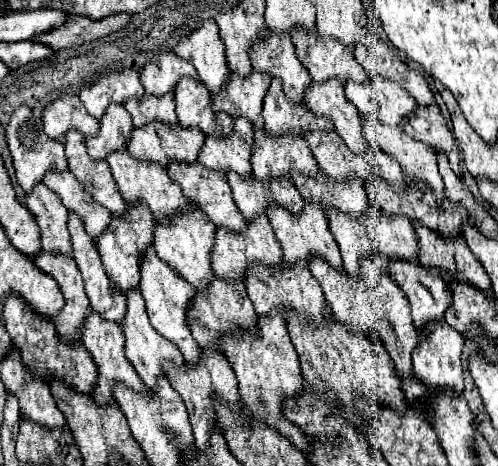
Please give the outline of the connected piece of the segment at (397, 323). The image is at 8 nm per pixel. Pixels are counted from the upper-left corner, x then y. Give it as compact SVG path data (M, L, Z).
M370 254L362 260L362 278L360 280L354 280L348 274L336 272L322 258L312 260L310 272L320 282L322 290L324 290L324 296L330 302L332 316L340 324L350 328L350 332L354 332L354 334L368 336L372 332L378 332L386 352L390 354L390 358L396 364L398 376L402 380L412 380L414 374L412 374L410 356L412 356L414 348L418 346L418 334L416 334L416 328L412 326L410 304L408 304L404 292L398 288L398 284L388 276L388 272L384 272L380 256Z

